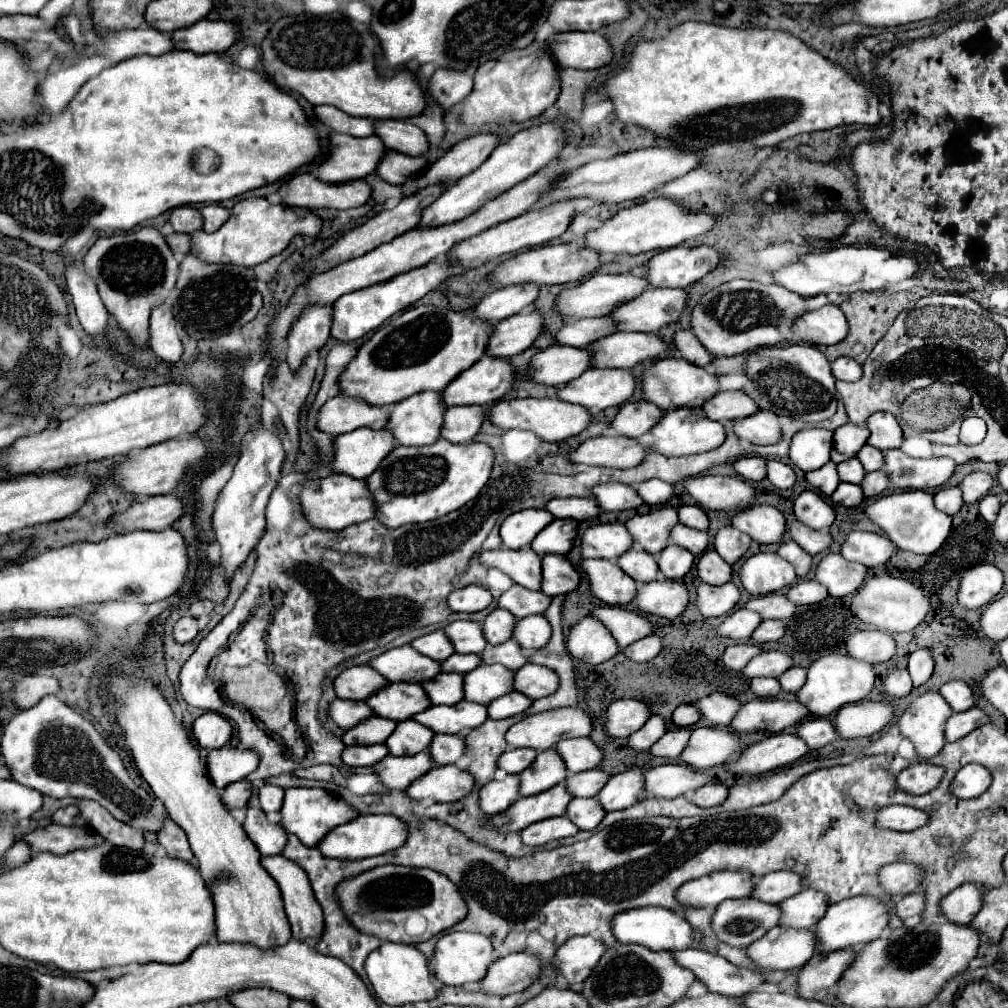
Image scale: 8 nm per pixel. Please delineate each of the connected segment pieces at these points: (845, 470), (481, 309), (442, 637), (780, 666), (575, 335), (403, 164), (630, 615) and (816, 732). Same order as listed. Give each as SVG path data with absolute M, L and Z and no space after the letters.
M857 457L839 463L839 465L837 465L837 473L839 473L839 479L841 479L841 481L857 483L857 485L859 485L859 481L863 481L863 477L865 477L863 465L857 461Z
M513 285L511 289L497 289L479 301L471 309L471 315L493 325L527 309L537 299L537 293L537 285Z
M439 629L439 631L433 631L429 635L423 635L419 639L413 639L411 641L411 647L417 649L421 655L427 655L431 657L433 661L445 661L447 657L445 655L451 655L455 653L451 649L451 643L447 641L447 635Z
M763 651L747 663L747 667L741 671L745 677L779 677L783 671L793 667L791 657L781 651Z
M609 317L579 319L579 321L571 321L571 323L563 325L555 335L555 343L583 349L589 343L597 341L599 337L607 337L611 333L615 333L615 325Z
M385 151L375 173L383 181L389 181L393 185L403 185L407 179L417 175L425 165L427 165L427 159L423 155L411 157L411 155L397 153L397 151Z
M597 607L591 611L591 617L599 619L609 629L621 651L627 645L653 633L651 623L643 615L623 607Z
M821 717L803 721L799 725L799 729L797 729L797 735L809 745L809 749L821 749L827 743L837 739L835 727L831 725L831 721L829 719L821 719Z

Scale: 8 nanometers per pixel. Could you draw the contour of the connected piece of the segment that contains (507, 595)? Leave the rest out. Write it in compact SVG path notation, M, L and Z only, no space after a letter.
M513 585L509 591L505 591L499 597L497 603L501 609L507 609L517 619L521 619L521 617L543 613L547 609L547 605L551 603L551 597L547 597L541 591L531 591L531 589L525 589L521 585Z

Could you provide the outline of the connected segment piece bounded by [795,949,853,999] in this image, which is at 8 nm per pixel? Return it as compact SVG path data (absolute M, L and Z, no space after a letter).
M853 949L847 953L831 953L831 957L811 957L797 975L797 995L801 999L813 999L821 989L831 989L843 973L843 965L851 961Z

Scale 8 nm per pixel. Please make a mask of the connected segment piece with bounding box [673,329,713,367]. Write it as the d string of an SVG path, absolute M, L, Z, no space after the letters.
M679 329L675 335L673 335L673 343L675 343L675 349L679 351L679 355L693 363L693 365L699 365L699 367L705 367L713 357L711 353L707 353L707 349L703 349L703 345L699 345L697 337L691 333L691 331L685 331L685 329Z

